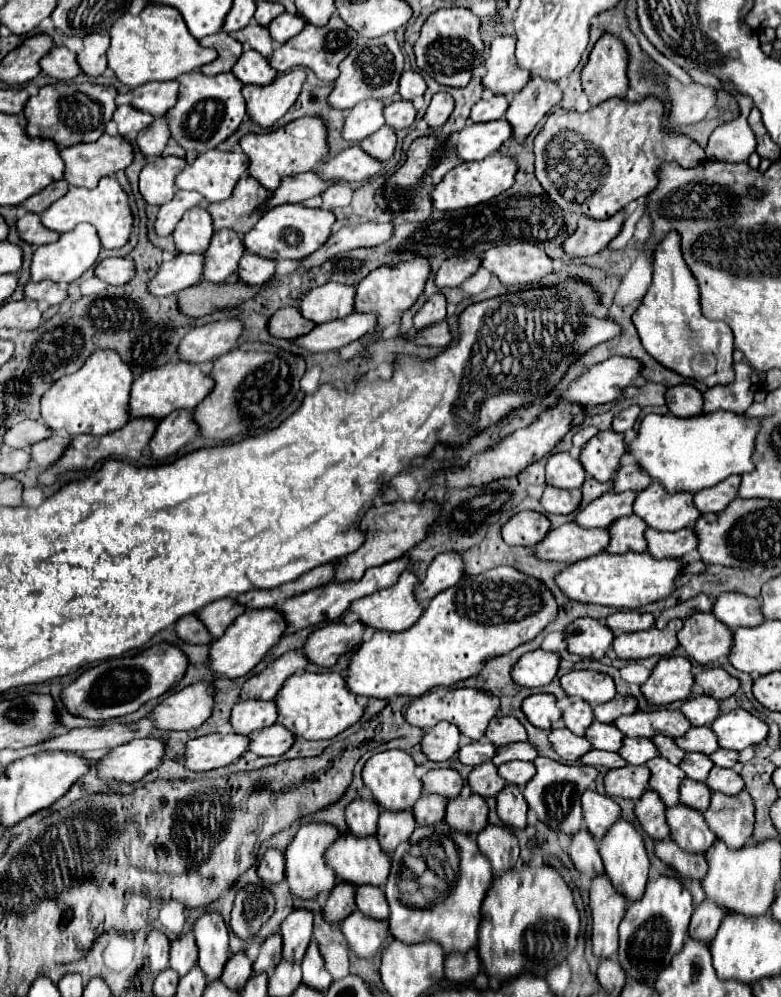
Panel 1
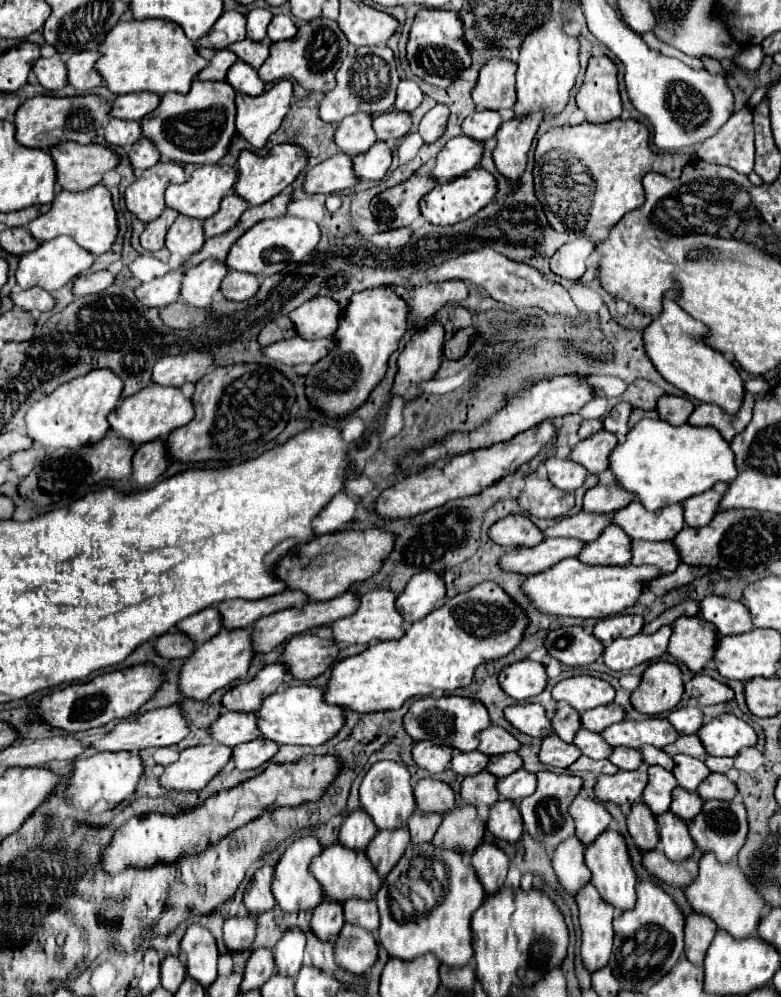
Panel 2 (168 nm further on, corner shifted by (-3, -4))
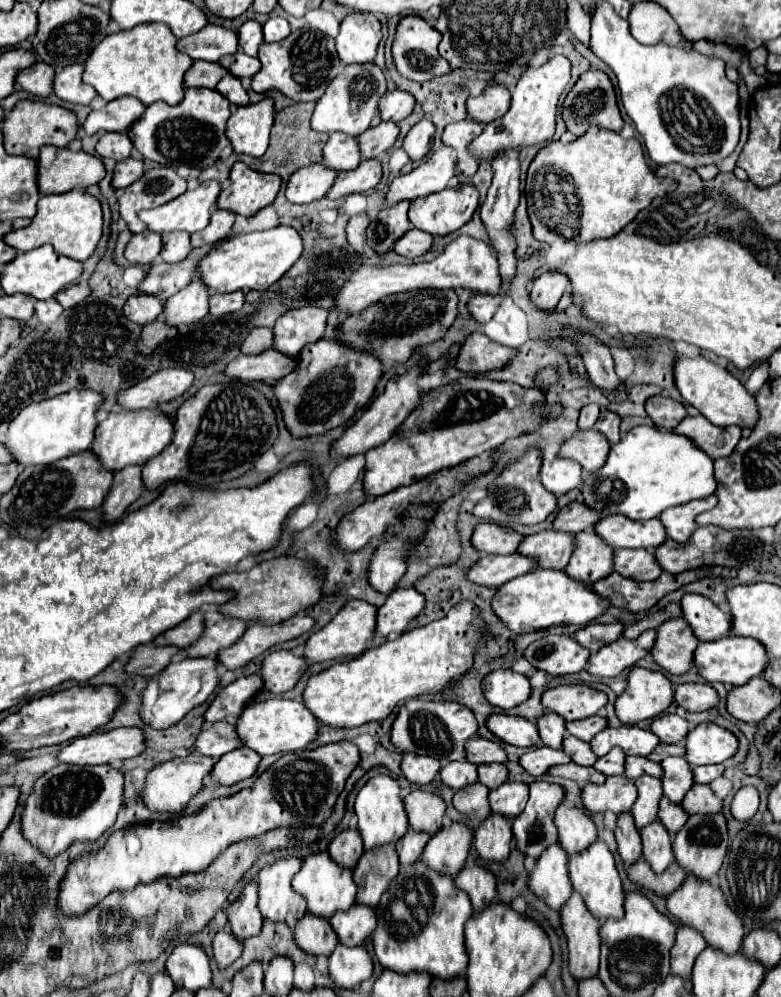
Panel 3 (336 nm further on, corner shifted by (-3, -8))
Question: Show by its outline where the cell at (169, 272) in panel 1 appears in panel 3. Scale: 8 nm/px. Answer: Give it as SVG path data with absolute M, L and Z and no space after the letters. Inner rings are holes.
M134 293L128 297L124 305L124 315L130 321L136 321L140 325L148 325L164 311L164 303L158 297L148 297L146 293Z

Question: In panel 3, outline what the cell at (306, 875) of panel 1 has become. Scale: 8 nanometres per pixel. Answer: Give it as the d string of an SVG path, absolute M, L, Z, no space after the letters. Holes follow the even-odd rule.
M294 855L294 857L286 857L286 859L278 859L276 863L264 867L258 875L258 907L262 911L262 915L270 921L284 921L290 927L296 925L296 921L300 917L306 915L306 901L304 897L300 897L300 893L296 893L290 885L294 873L300 869L302 865L302 857Z

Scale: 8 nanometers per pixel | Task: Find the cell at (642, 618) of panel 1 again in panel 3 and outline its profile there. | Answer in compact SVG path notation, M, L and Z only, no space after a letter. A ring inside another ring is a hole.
M590 623L590 625L582 627L576 633L576 641L594 653L594 651L602 649L604 645L620 639L622 633L624 633L624 625L622 623L612 623L612 625Z

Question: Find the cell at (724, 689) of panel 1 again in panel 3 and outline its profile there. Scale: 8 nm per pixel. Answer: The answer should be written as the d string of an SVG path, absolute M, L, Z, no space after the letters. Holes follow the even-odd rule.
M684 683L674 691L674 699L686 711L706 711L718 705L718 691L708 683Z

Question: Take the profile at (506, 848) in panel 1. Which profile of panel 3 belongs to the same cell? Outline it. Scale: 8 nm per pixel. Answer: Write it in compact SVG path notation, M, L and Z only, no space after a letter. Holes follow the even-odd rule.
M480 865L464 867L456 875L454 881L456 881L458 889L462 889L470 895L472 907L476 913L486 909L496 899L496 877Z

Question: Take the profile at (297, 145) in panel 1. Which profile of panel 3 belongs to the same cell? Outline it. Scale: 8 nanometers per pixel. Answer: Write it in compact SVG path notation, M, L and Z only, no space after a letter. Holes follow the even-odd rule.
M236 163L230 173L230 185L220 193L216 207L234 211L236 215L252 217L276 199L280 187L280 177L258 173L244 163Z

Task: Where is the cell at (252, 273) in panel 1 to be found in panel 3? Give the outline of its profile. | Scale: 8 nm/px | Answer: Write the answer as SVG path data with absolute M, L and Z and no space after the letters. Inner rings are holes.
M236 291L236 293L214 293L210 297L210 315L220 317L220 315L228 315L234 313L242 307L244 303L244 291Z

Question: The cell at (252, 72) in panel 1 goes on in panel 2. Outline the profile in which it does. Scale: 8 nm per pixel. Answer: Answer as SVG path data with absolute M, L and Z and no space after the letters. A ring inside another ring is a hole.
M236 61L230 69L228 69L228 75L226 75L226 81L238 91L238 93L244 93L244 95L250 95L250 97L256 97L264 91L264 83L260 81L256 69L252 69L250 65L244 65L242 61Z

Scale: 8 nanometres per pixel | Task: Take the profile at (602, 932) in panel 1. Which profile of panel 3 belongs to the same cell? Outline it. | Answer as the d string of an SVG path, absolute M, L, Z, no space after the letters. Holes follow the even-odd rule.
M574 891L560 909L562 929L568 937L570 973L574 979L596 977L600 967L600 921L588 913L582 897Z

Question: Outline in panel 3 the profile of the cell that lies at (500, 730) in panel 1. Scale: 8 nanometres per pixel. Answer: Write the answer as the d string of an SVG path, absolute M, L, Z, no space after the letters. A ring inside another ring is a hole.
M472 737L466 743L466 753L468 761L480 765L480 763L506 763L506 751L498 741L490 741L484 737Z

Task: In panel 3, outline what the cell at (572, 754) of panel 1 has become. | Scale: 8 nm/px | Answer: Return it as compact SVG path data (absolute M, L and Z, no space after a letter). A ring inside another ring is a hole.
M546 745L538 747L538 749L532 749L532 751L528 751L520 757L520 765L534 777L544 775L554 765L564 765L564 763L570 763L570 761L572 759L564 751L548 749Z

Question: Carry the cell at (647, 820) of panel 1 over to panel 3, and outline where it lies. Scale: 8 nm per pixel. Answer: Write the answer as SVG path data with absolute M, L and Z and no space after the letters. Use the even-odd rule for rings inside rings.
M622 813L618 817L618 827L616 827L616 841L618 841L618 851L624 861L624 865L632 865L638 859L642 859L642 845L640 845L640 831L636 829L632 813Z

